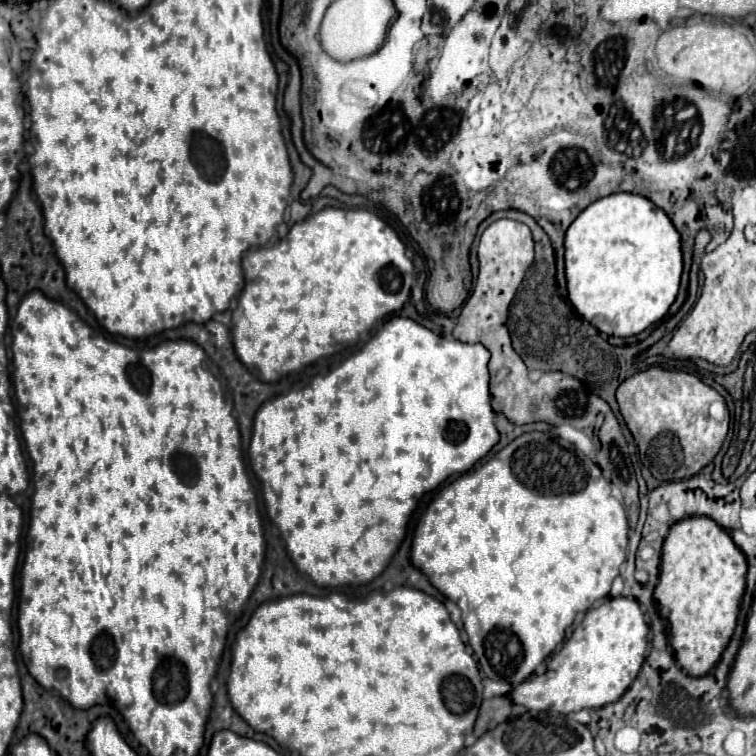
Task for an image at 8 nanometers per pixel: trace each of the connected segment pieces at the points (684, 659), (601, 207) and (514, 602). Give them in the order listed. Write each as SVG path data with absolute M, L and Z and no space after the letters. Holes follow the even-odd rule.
M687 517L669 527L661 549L659 581L653 597L659 613L669 623L669 645L673 647L675 661L687 675L703 677L703 673L709 673L717 665L735 631L745 575L747 559L739 553L729 533L709 517Z
M613 193L583 209L565 233L565 275L571 305L599 331L615 337L639 335L665 317L683 273L681 239L665 211L635 193Z
M533 431L533 433L523 433L521 437L517 437L515 441L511 441L505 449L501 449L497 455L493 455L489 461L485 461L483 465L475 467L473 471L457 477L455 481L451 481L449 485L445 485L427 505L427 509L423 511L415 535L413 535L413 545L411 545L411 563L413 567L417 567L423 575L427 575L427 579L431 581L433 587L437 587L447 599L451 599L453 603L459 605L461 609L461 619L463 619L463 629L467 633L469 645L473 649L473 653L479 659L479 667L481 673L485 677L491 679L505 679L511 685L519 685L519 681L525 681L537 667L539 663L543 663L551 651L555 651L557 645L563 643L565 637L565 629L569 625L573 625L575 615L579 611L587 611L589 605L595 599L601 599L603 595L609 593L611 581L619 575L619 565L625 561L625 549L627 549L627 531L629 531L629 523L627 523L627 515L625 515L625 507L619 499L613 497L611 493L611 485L609 481L603 477L601 469L583 459L581 455L577 455L577 451L567 449L559 439L555 439L551 433L541 433L541 431ZM557 525L561 527L561 535L551 535L549 537L549 527Z

